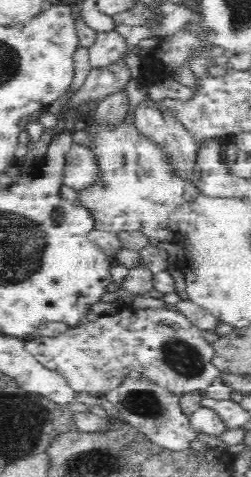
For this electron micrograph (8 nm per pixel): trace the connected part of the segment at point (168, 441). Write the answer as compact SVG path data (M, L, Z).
M146 377L125 378L117 388L106 393L114 410L124 421L138 428L154 444L169 450L185 450L197 438L190 424L189 415L183 412L178 403L180 395L173 394L169 389L158 386Z

